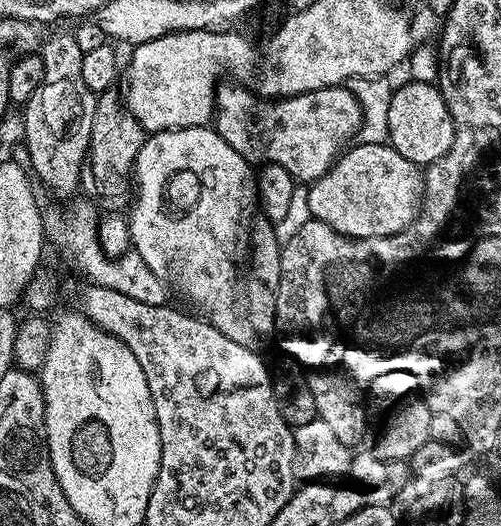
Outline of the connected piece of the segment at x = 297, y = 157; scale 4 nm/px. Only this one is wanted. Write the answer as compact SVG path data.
M236 83L218 84L215 94L215 112L211 118L212 128L244 161L254 166L278 165L293 176L294 182L312 183L318 181L343 150L361 132L361 104L347 87L334 87L307 91L294 97L262 99L257 94Z

